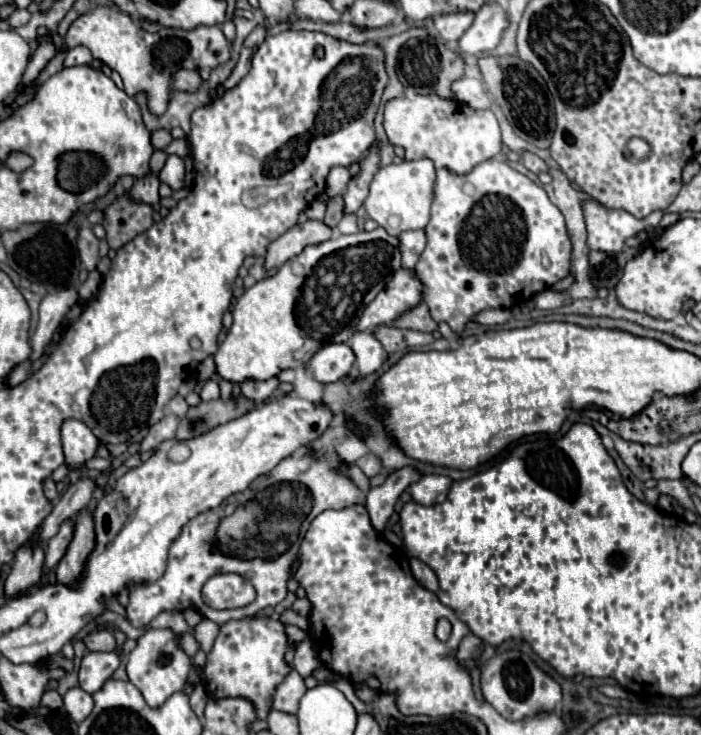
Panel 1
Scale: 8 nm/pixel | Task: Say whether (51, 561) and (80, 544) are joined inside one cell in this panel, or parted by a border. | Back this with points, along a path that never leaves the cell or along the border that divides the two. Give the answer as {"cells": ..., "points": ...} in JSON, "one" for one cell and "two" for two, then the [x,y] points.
{"cells":"two","points":[[54,570],[66,553],[73,536],[74,525],[71,519]]}

